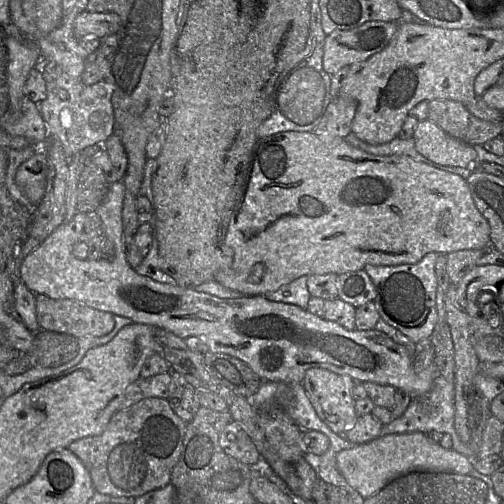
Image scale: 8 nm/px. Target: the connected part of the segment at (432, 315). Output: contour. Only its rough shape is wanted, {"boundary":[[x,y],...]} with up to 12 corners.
{"boundary":[[430,252],[415,264],[367,264],[382,320],[416,345],[437,323]]}

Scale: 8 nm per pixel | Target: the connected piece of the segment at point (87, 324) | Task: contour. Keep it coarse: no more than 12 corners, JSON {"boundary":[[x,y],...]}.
{"boundary":[[36,296],[42,331],[78,339],[107,335],[111,313]]}

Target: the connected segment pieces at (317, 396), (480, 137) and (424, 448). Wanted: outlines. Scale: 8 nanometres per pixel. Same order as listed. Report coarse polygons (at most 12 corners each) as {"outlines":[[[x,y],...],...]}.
{"outlines":[[[309,368],[303,386],[319,418],[341,434],[358,418],[355,381]],[[430,100],[427,120],[470,145],[503,137],[463,103]],[[389,434],[336,455],[364,499],[412,472],[469,475],[428,434]]]}

